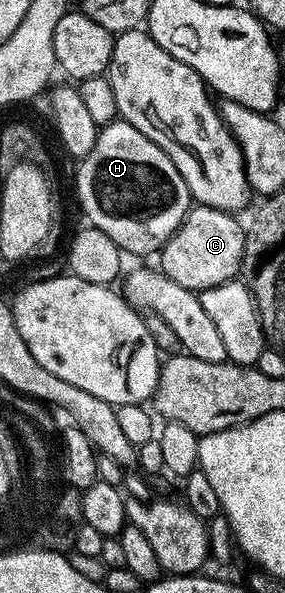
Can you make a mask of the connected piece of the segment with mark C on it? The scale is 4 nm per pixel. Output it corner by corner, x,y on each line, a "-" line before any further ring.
193,205
182,224
170,236
170,240
158,252
158,269
174,284
182,284
187,290
201,291
214,288
218,284
233,281
241,273
244,265
245,227
235,213

